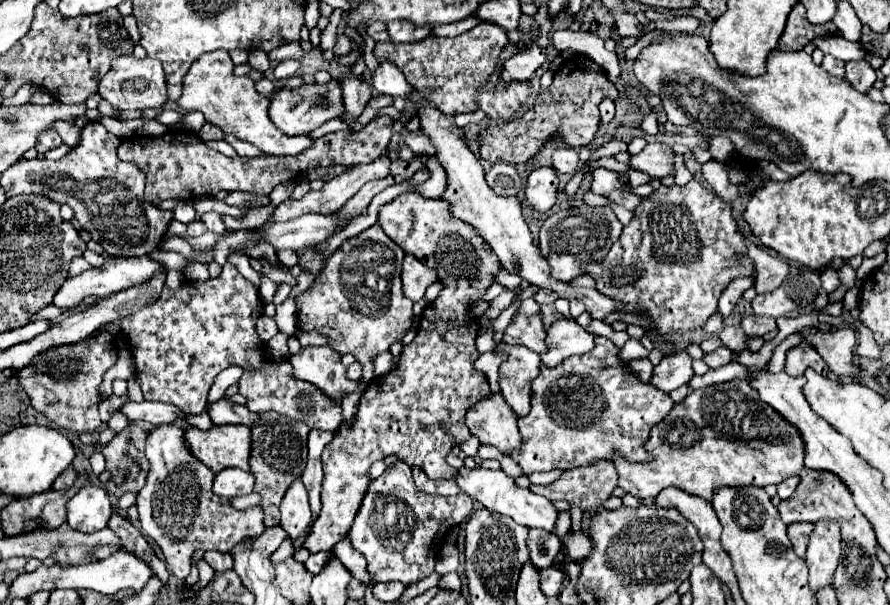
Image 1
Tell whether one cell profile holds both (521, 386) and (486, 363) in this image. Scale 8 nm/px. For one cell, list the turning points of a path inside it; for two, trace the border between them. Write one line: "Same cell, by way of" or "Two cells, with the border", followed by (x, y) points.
Two cells, with the border (492, 353), (503, 353), (504, 355), (506, 355), (506, 359), (504, 359), (504, 362), (501, 364), (498, 373), (500, 389)

